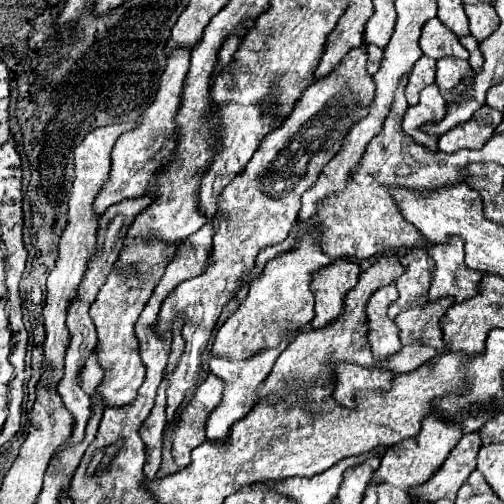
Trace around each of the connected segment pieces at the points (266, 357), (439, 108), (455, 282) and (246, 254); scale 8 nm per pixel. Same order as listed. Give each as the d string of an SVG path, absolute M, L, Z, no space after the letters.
M298 331L286 335L284 341L282 341L278 347L274 347L274 349L264 349L262 353L256 353L256 355L252 355L250 359L240 361L240 363L238 363L238 361L228 361L228 359L218 359L218 357L212 357L212 359L210 359L210 371L212 371L218 379L222 379L222 383L224 383L224 395L222 395L220 405L210 413L210 417L208 417L208 421L206 421L206 441L222 443L222 441L228 439L230 427L232 427L236 421L240 421L242 417L246 417L248 411L256 405L258 391L260 391L262 383L264 383L266 377L270 375L270 371L272 371L272 367L274 367L274 363L276 363L276 359L278 359L278 355L286 349L286 345L288 345L296 335L298 335Z
M430 85L422 91L420 95L420 103L414 107L408 107L408 113L404 115L404 131L414 137L420 145L424 145L430 151L438 151L438 137L436 135L428 135L422 131L424 125L428 123L436 123L442 121L446 115L446 101L440 97L438 85Z
M450 237L450 243L446 245L430 245L428 255L434 261L432 271L432 287L430 287L430 301L436 301L440 297L452 297L456 303L468 301L480 293L480 275L472 273L464 265L464 243L460 237Z
M362 43L362 47L350 49L348 55L342 57L340 65L332 73L328 73L326 77L318 79L312 87L308 87L304 91L302 99L296 103L290 119L280 129L276 129L268 137L264 137L260 149L248 161L244 173L240 177L236 177L230 185L226 185L224 191L220 193L218 209L212 217L212 221L214 221L212 265L202 275L180 283L176 287L176 291L164 301L162 311L160 311L160 319L158 319L160 335L172 329L172 321L176 319L176 315L182 313L184 321L186 321L186 325L182 329L182 337L186 341L186 351L184 351L178 367L168 375L168 407L166 407L168 419L172 419L176 415L186 393L190 389L194 389L196 379L198 379L198 371L200 371L200 357L208 347L208 341L212 337L212 331L214 331L214 325L220 317L220 311L232 299L232 295L238 291L242 277L254 267L256 255L260 253L260 249L274 245L274 243L280 243L288 237L288 231L296 223L296 217L300 211L302 193L310 185L316 183L316 177L320 175L322 167L340 151L340 141L344 139L344 135L348 133L352 123L360 121L364 117L364 113L368 113L368 105L372 103L376 87L374 87L374 79L366 71L366 59L368 59L366 57L366 43Z

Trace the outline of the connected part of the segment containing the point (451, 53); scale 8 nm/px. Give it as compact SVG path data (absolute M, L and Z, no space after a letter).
M430 19L420 37L420 49L424 55L432 59L442 59L442 57L458 57L458 59L468 59L468 51L460 45L460 41L454 37L454 33L444 27L438 19Z

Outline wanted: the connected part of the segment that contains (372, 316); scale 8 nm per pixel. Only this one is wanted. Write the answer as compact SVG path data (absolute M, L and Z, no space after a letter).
M388 285L384 289L378 289L370 303L368 303L368 323L370 333L368 341L372 347L372 355L376 361L388 361L394 353L400 351L400 339L398 339L398 327L388 317L388 307L398 299L398 291L394 285Z

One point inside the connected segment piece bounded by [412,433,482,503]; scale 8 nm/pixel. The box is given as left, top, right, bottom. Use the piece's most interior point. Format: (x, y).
(461, 462)

